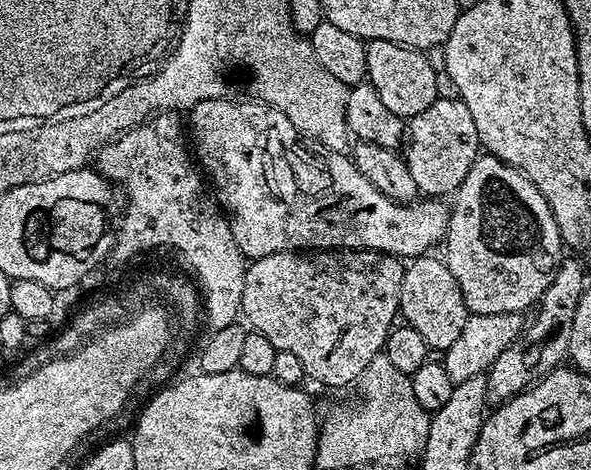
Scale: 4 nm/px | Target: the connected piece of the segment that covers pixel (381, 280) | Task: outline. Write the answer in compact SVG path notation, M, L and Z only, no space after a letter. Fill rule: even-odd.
M338 249L336 251L290 251L259 257L248 262L243 283L243 299L241 313L247 322L248 328L254 333L261 333L263 339L271 339L277 351L291 351L303 365L303 371L309 381L318 381L321 385L330 385L333 389L341 389L344 385L360 382L366 369L374 364L373 361L384 350L385 340L390 329L393 328L399 317L401 307L401 284L405 274L405 265L402 258L392 257L389 253L376 253L373 249Z

